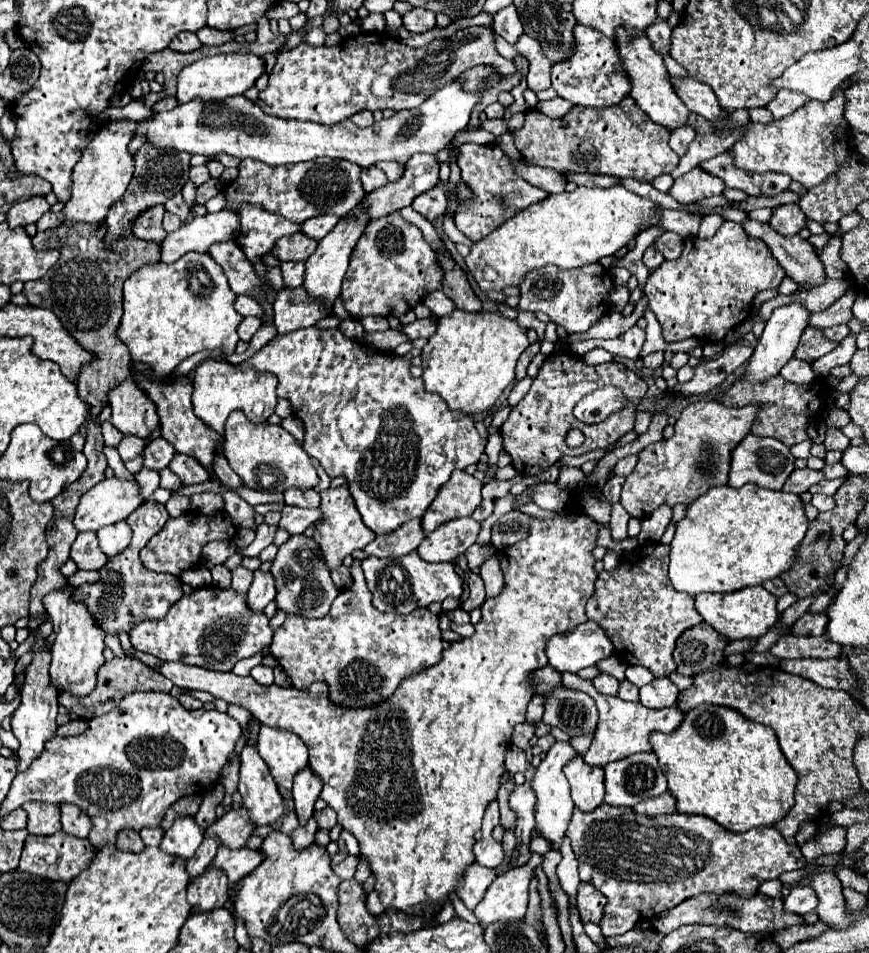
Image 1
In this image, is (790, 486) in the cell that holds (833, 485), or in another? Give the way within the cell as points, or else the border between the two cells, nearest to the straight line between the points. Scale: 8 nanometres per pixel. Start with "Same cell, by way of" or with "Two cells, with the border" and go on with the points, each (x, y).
Two cells, with the border (809, 491), (809, 489), (812, 486), (815, 486), (819, 483), (823, 483), (825, 479)

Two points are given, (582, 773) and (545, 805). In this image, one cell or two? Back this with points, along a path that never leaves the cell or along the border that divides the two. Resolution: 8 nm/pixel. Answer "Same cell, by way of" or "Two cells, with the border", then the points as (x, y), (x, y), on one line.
Two cells, with the border (575, 809), (574, 801), (571, 797), (571, 786), (563, 769), (571, 760), (571, 757), (574, 757), (577, 753)

